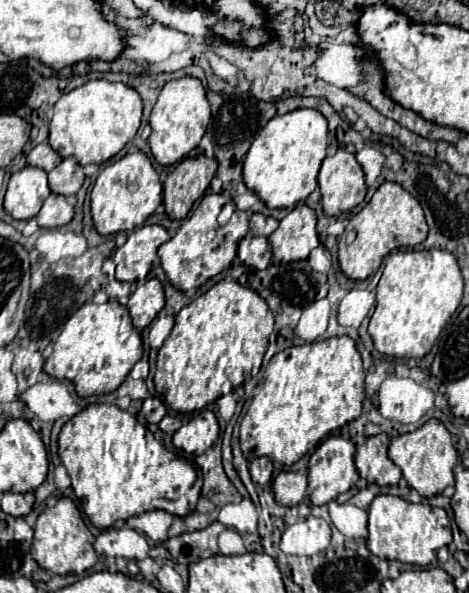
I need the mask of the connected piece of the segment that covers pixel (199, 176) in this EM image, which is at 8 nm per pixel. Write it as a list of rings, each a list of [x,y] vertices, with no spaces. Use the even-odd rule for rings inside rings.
[[[205,155],[183,159],[163,183],[163,205],[169,219],[185,219],[215,177],[217,161]]]

